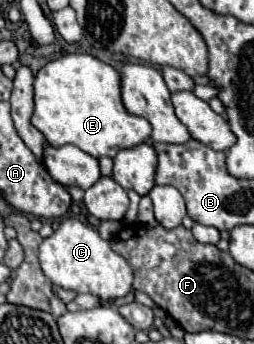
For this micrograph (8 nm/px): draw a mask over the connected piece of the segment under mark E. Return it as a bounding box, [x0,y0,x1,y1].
[31,54,151,158]

